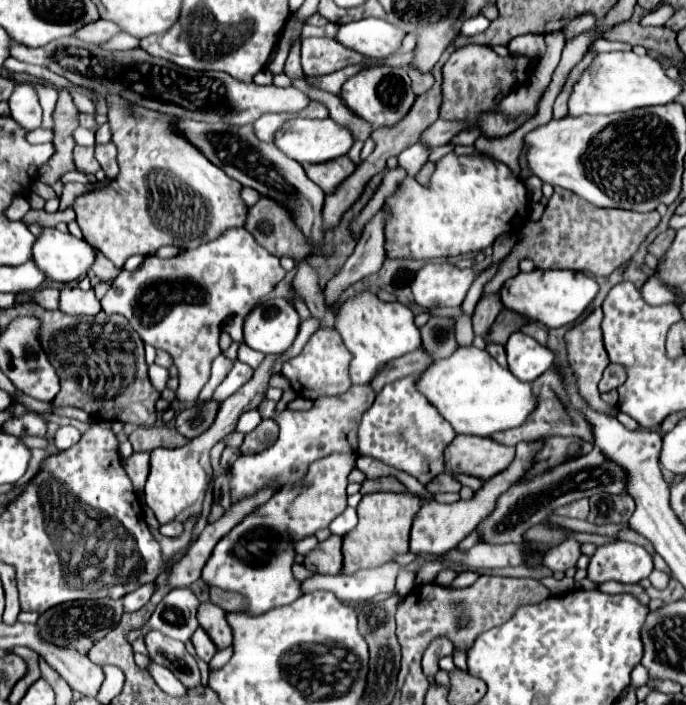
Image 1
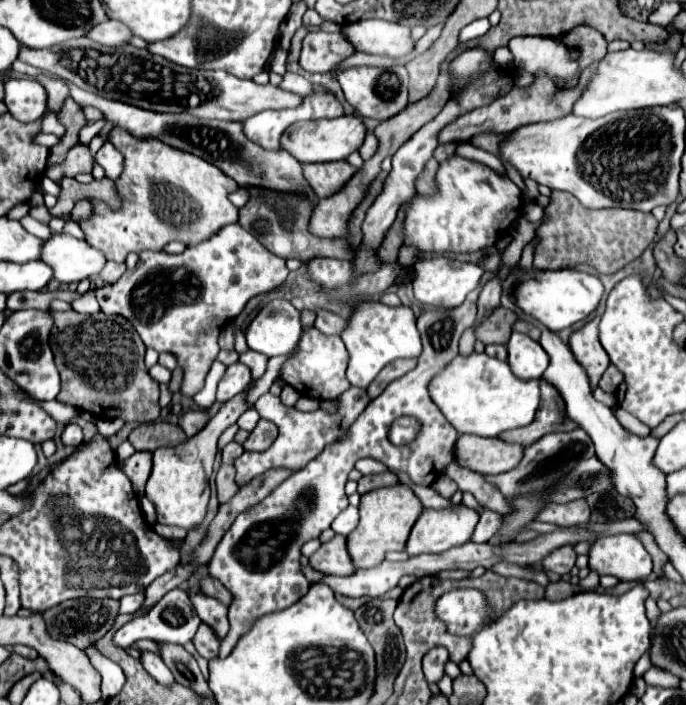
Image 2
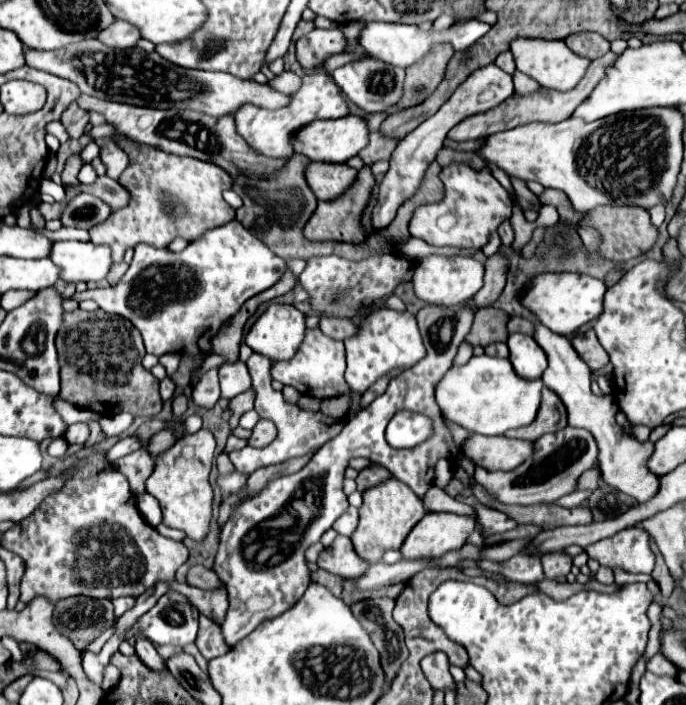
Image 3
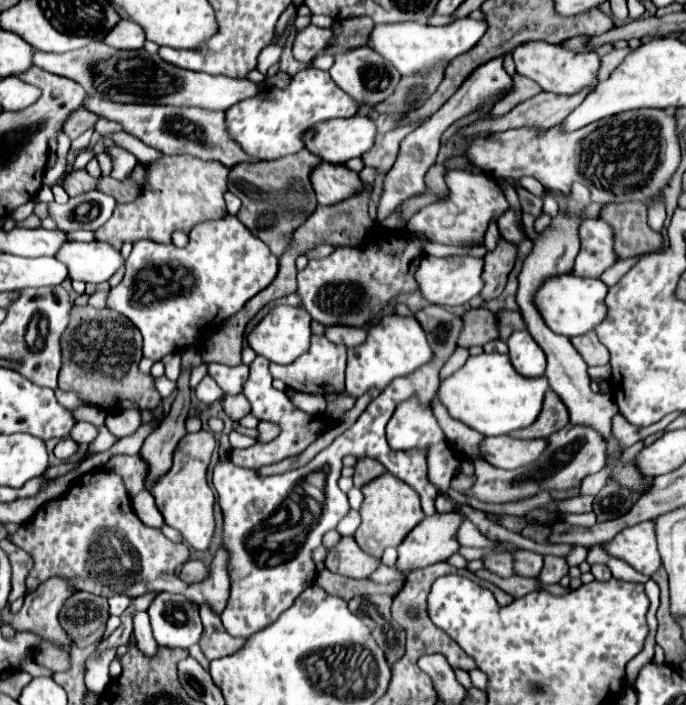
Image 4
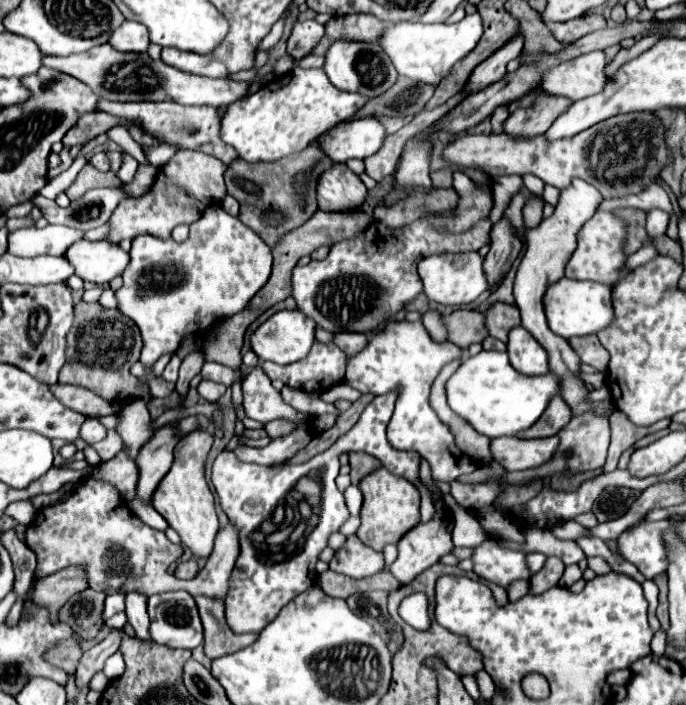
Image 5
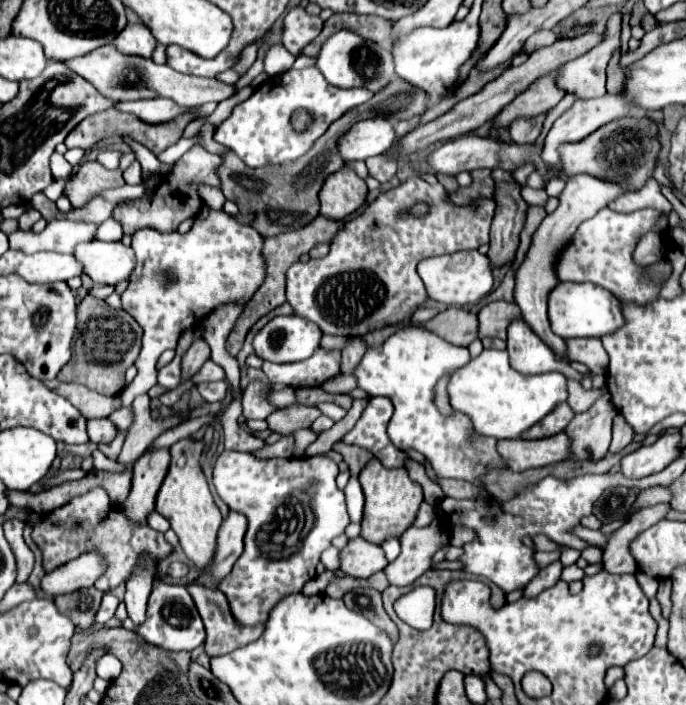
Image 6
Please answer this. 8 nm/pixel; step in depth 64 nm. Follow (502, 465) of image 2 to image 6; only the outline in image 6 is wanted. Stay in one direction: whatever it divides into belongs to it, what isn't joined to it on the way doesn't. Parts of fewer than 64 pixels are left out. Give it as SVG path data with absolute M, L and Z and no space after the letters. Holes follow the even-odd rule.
M564 432L540 440L498 440L498 452L512 472L524 472L564 460L570 454L570 440Z

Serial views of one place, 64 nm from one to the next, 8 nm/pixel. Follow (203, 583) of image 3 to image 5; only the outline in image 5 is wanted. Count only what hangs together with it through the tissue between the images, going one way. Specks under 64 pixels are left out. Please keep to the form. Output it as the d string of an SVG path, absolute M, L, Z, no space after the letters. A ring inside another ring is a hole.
M188 560L188 562L180 562L178 564L178 568L176 568L176 578L186 578L186 580L190 580L190 578L196 578L196 574L198 574L198 560Z

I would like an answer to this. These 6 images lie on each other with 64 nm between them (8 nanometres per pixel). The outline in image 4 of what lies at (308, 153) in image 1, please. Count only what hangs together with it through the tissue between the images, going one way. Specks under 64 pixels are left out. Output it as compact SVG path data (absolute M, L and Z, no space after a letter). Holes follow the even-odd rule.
M350 116L326 120L320 124L316 132L308 134L304 140L304 148L324 162L344 164L350 158L362 156L368 148L372 148L376 136L376 126L366 116Z

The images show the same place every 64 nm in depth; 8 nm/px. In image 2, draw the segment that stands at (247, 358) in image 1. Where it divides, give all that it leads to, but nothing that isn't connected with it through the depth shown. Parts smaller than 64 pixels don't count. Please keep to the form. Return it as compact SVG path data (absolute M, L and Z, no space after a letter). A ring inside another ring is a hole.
M246 350L244 354L240 354L240 362L246 364L250 370L252 370L252 378L258 380L264 372L266 372L266 362L268 358L260 352L254 352L254 350Z

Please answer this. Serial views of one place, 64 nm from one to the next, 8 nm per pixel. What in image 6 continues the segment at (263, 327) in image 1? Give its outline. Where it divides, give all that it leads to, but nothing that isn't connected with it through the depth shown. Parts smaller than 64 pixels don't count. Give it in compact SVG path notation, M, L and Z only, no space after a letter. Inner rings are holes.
M276 316L254 336L254 352L268 362L300 362L314 354L320 336L320 328L302 316Z

